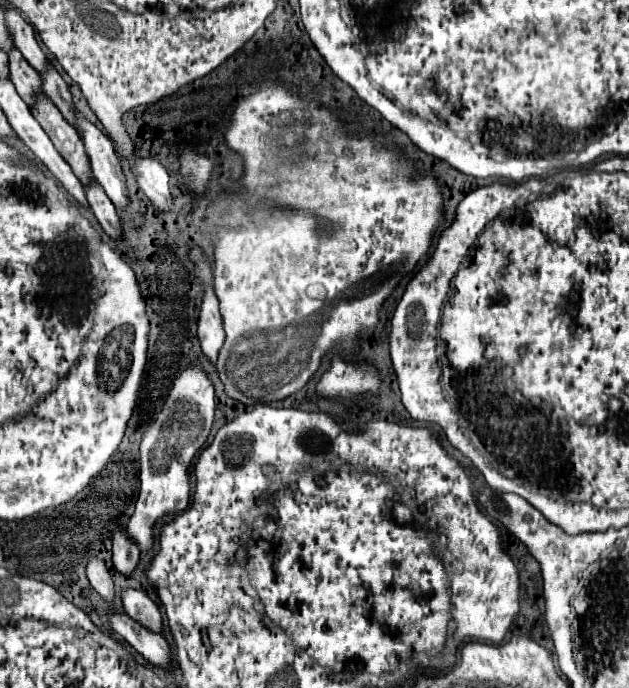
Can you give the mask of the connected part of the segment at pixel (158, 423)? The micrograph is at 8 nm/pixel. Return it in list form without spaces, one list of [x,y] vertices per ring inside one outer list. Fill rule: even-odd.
[[[190,365],[174,381],[172,391],[162,405],[162,411],[158,411],[154,421],[148,423],[140,445],[142,487],[136,501],[136,511],[126,527],[130,539],[138,545],[140,553],[152,549],[156,521],[164,519],[166,515],[176,515],[188,507],[192,461],[210,435],[214,421],[214,407],[216,403],[214,403],[212,381],[198,365]]]

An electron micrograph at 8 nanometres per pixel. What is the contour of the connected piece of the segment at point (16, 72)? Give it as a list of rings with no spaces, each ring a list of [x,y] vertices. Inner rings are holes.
[[[16,49],[8,53],[8,59],[10,59],[10,81],[14,83],[18,95],[32,107],[34,91],[42,91],[42,77],[26,63],[26,59]]]

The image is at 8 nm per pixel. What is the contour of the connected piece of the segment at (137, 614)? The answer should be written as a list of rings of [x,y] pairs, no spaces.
[[[124,589],[122,603],[126,607],[126,613],[142,627],[146,627],[148,631],[162,633],[162,613],[146,593],[136,589]]]

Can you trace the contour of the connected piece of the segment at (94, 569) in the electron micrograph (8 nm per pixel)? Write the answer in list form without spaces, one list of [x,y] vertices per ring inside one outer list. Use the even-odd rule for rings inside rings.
[[[92,561],[88,563],[88,579],[90,579],[90,585],[98,591],[98,595],[106,601],[106,603],[114,603],[116,599],[116,593],[114,593],[114,583],[112,583],[112,577],[110,577],[110,571],[106,569],[106,565],[102,561]]]

